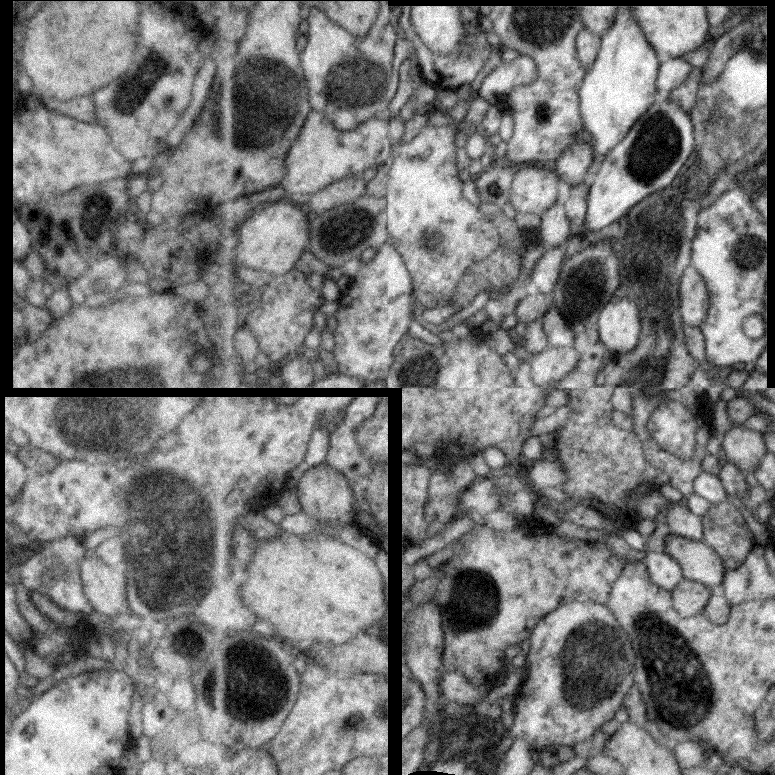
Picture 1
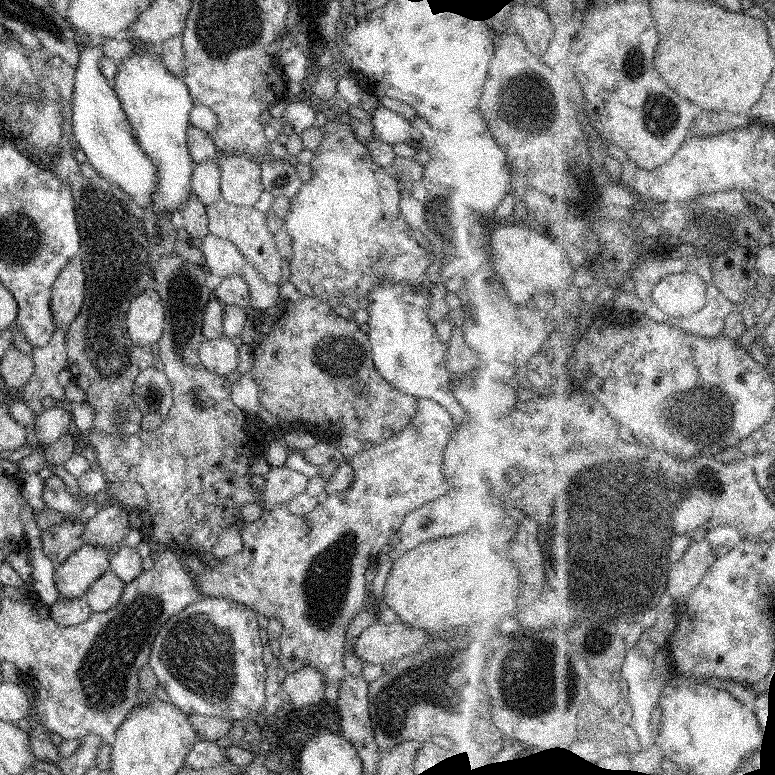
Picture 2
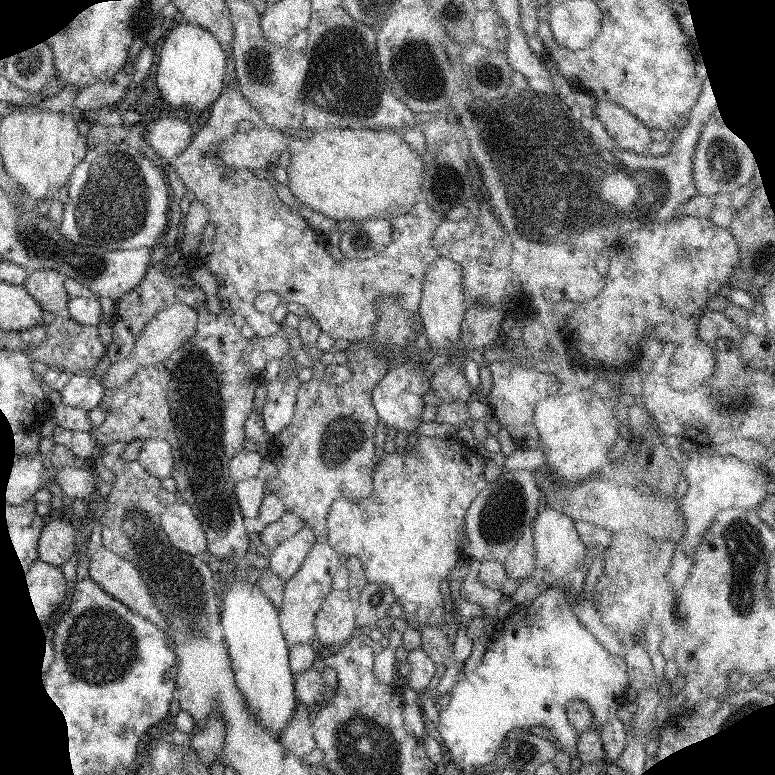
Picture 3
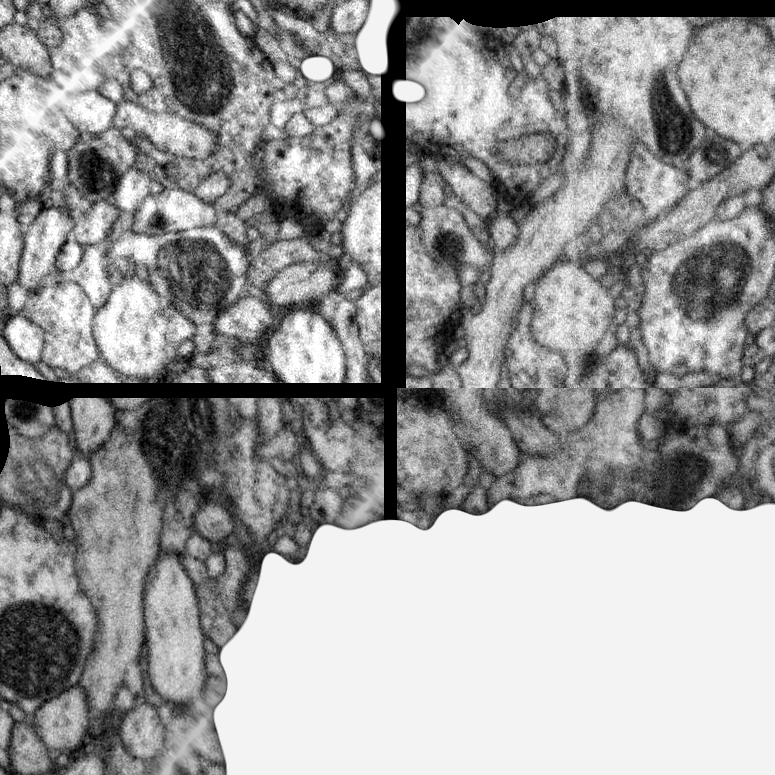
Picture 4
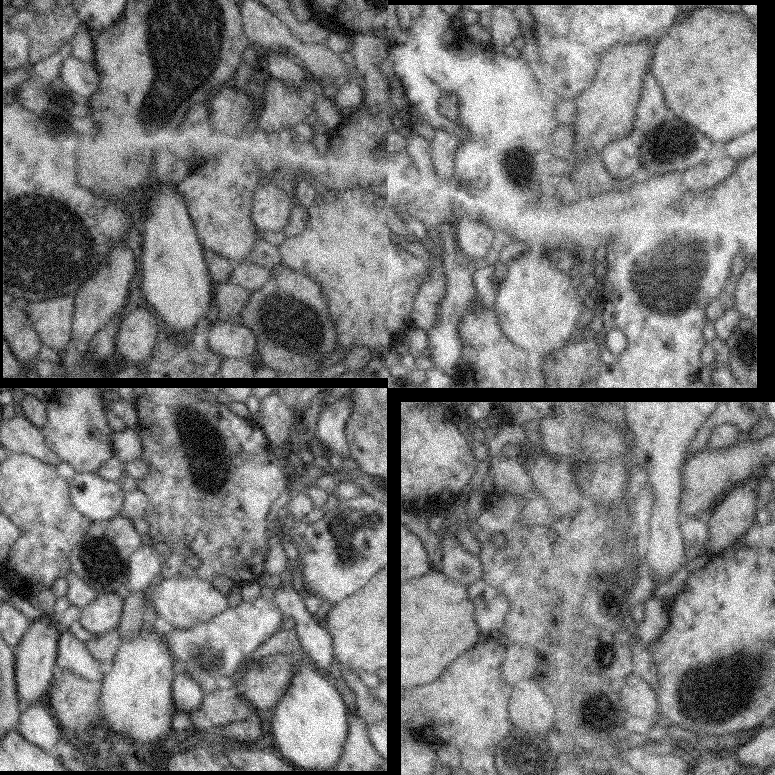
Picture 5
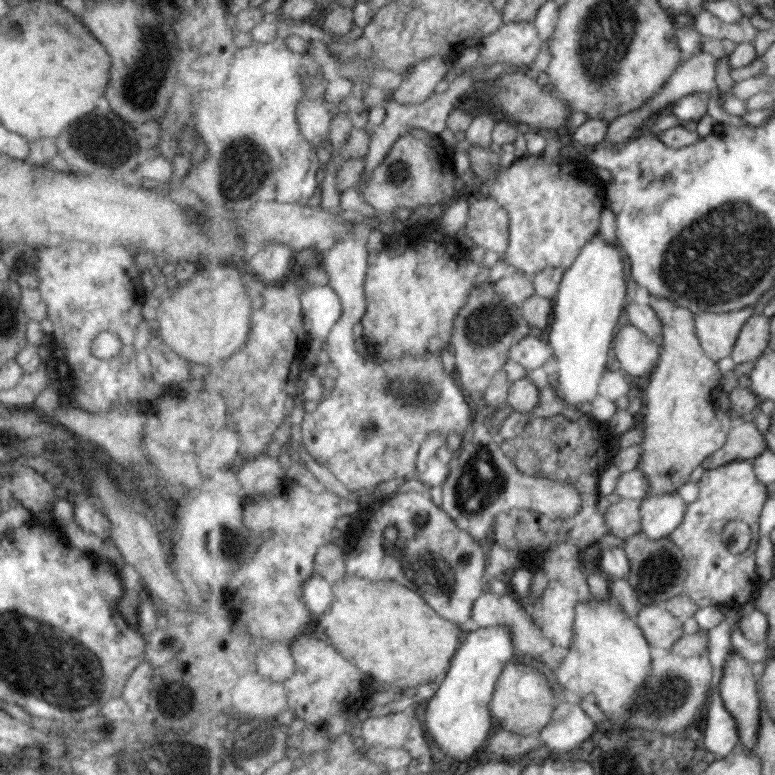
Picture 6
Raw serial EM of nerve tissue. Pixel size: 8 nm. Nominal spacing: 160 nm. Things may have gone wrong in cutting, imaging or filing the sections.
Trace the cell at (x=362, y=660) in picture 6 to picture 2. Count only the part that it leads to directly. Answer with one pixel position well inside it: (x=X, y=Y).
(x=445, y=584)

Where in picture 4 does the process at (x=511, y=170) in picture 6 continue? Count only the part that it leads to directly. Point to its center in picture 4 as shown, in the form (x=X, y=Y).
(x=215, y=600)

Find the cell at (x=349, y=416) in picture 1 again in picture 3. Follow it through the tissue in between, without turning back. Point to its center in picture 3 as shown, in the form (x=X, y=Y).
(x=252, y=244)

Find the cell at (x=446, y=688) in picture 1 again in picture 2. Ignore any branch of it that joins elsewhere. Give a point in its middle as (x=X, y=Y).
(x=305, y=687)

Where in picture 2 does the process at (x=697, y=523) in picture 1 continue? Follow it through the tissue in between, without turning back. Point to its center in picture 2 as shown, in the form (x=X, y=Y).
(x=111, y=522)

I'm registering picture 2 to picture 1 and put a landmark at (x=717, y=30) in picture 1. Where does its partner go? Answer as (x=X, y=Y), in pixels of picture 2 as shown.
(x=48, y=16)

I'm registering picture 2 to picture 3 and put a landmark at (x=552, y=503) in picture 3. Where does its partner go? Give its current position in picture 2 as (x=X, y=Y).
(x=496, y=228)

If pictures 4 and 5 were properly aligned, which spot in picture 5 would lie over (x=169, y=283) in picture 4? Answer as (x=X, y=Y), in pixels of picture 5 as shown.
(x=173, y=666)

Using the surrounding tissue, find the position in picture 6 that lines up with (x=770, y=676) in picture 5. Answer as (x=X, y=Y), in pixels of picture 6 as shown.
(x=11, y=663)

